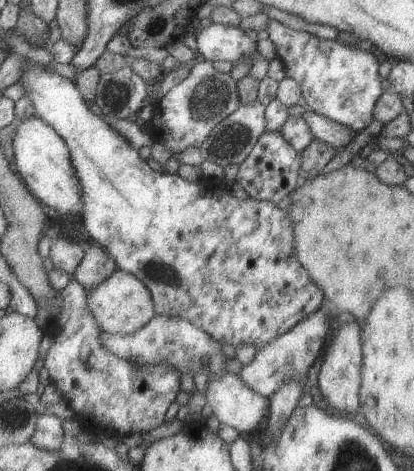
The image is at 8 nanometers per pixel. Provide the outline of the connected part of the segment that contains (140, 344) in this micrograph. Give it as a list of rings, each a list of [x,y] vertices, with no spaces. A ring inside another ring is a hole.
[[[154,314],[154,317],[132,333],[132,335],[108,335],[98,330],[100,341],[111,350],[116,357],[132,361],[136,365],[168,365],[176,369],[179,375],[189,374],[192,377],[199,370],[208,371],[207,377],[220,377],[228,374],[226,357],[221,350],[221,344],[212,339],[206,332],[198,329],[192,323],[179,317]]]

